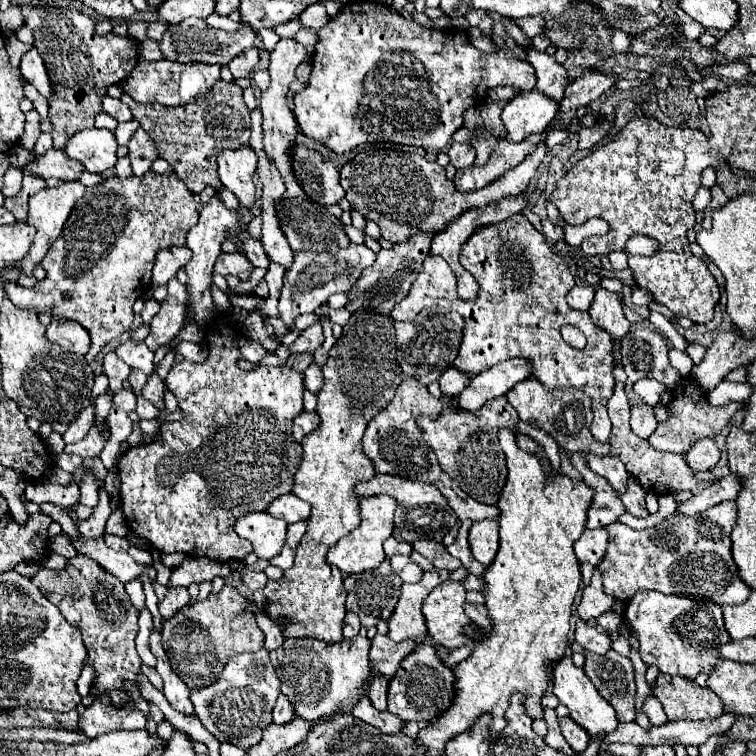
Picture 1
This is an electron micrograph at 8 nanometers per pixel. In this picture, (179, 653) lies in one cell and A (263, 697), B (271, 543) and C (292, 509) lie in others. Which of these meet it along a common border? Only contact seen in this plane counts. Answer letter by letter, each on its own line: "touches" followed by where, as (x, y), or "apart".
A: touches (225, 666)
B: apart
C: apart

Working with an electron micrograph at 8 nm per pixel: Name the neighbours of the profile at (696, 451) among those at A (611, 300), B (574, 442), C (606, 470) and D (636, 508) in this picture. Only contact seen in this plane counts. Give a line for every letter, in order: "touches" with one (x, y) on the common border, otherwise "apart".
A: apart
B: apart
C: apart
D: apart

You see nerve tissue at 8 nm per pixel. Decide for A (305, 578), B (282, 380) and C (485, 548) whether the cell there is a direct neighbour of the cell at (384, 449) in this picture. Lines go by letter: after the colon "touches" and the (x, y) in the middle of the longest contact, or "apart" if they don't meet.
A: touches (366, 429)
B: apart
C: touches (484, 519)

